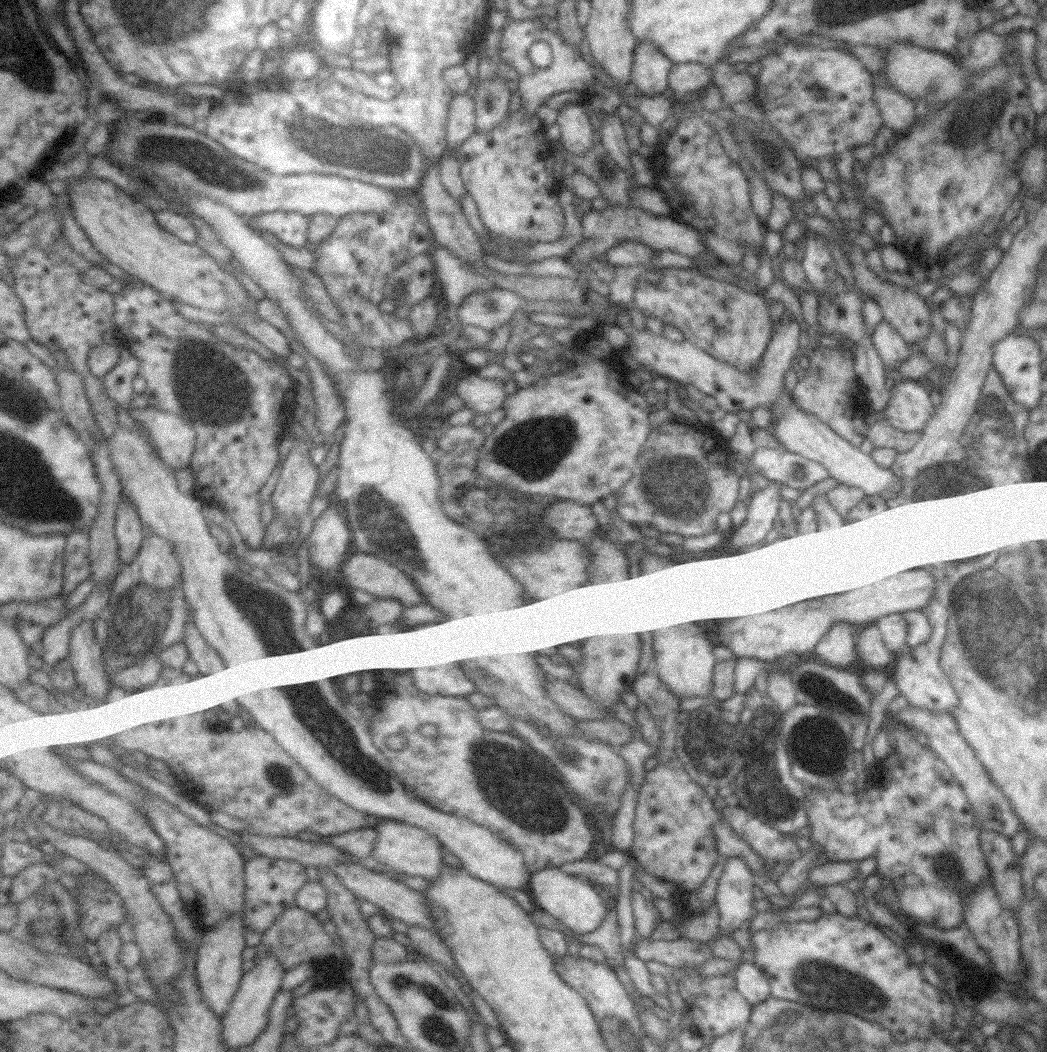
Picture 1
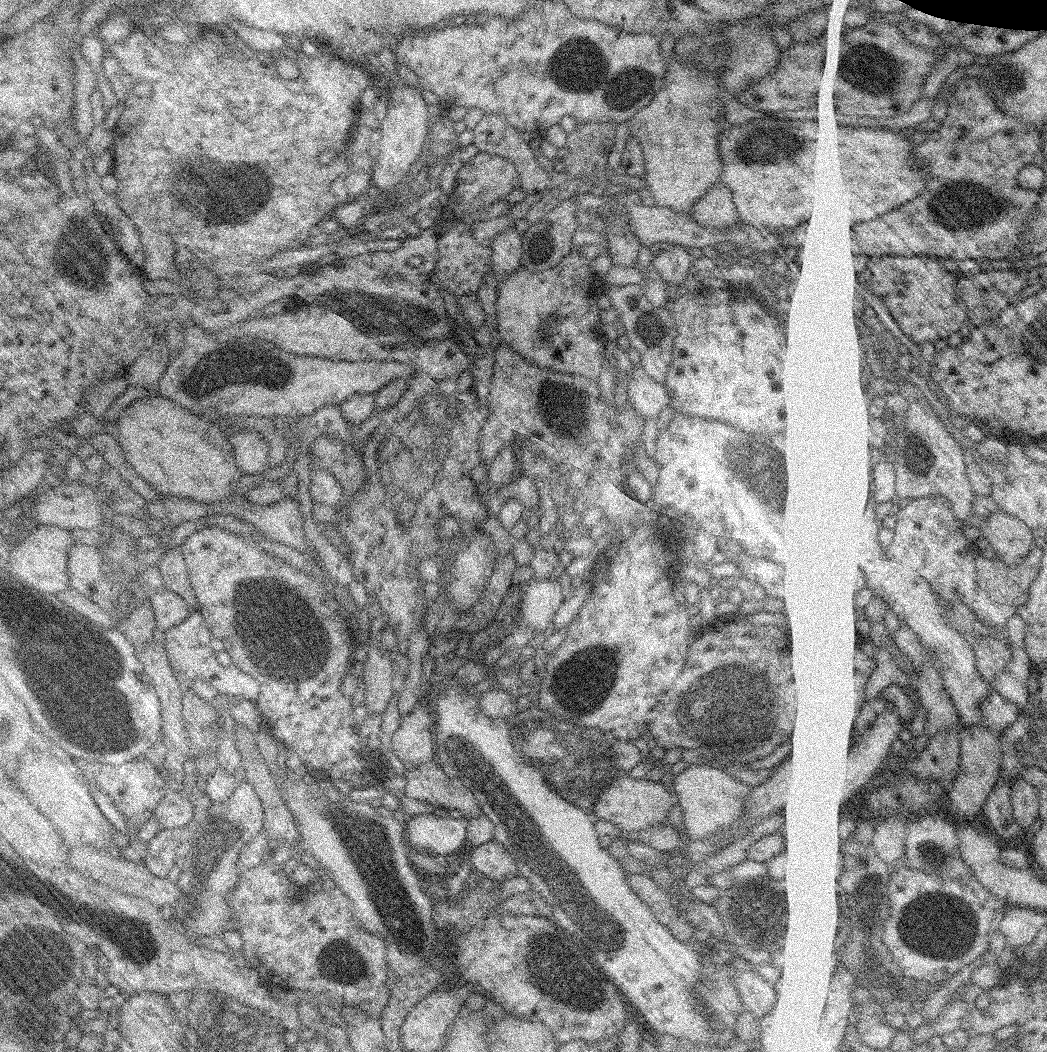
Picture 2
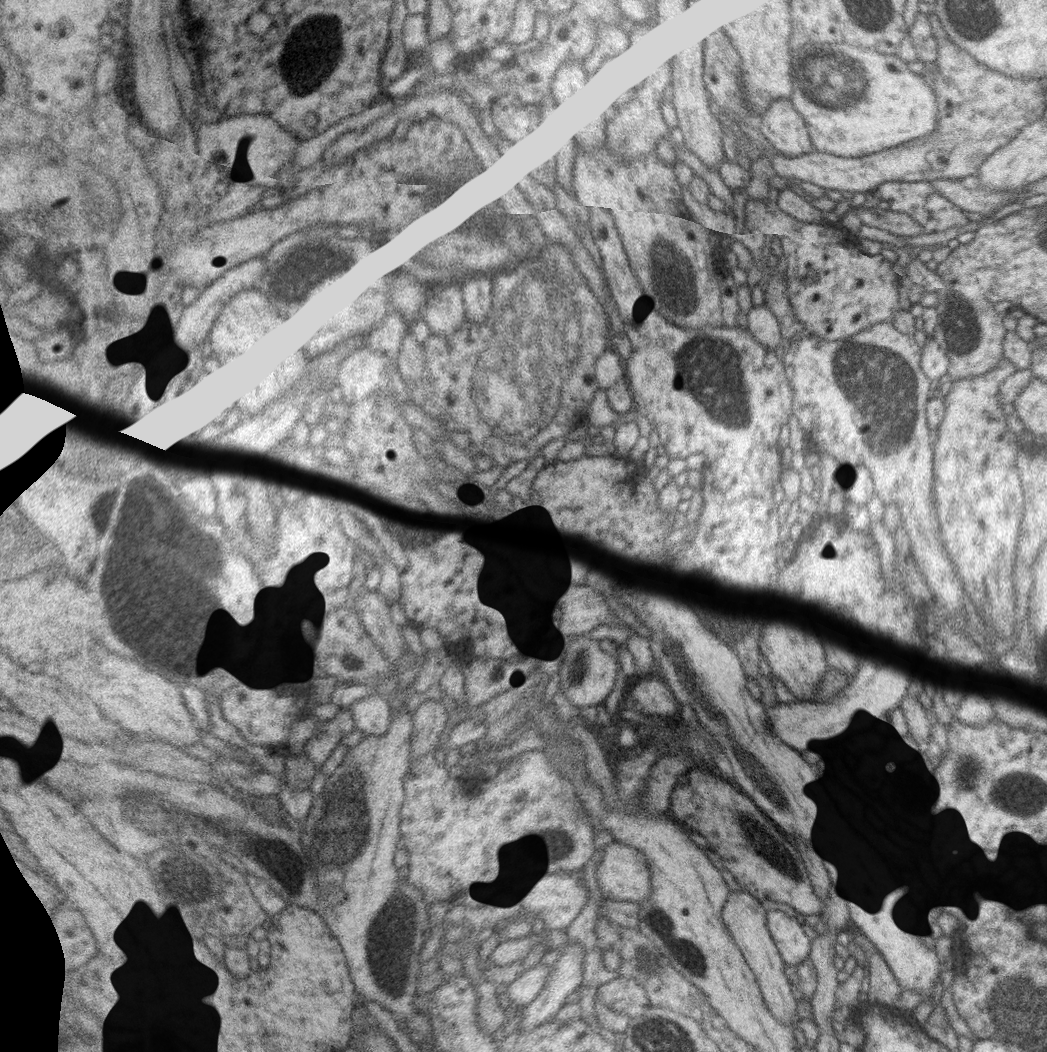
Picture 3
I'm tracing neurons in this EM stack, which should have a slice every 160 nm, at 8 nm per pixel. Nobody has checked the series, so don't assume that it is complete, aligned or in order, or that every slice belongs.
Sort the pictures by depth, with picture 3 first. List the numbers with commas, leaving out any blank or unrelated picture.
3, 2, 1

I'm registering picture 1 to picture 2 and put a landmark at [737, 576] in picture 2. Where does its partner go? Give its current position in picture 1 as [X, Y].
[689, 381]

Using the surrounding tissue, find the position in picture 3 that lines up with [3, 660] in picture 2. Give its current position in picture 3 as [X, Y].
[99, 589]

